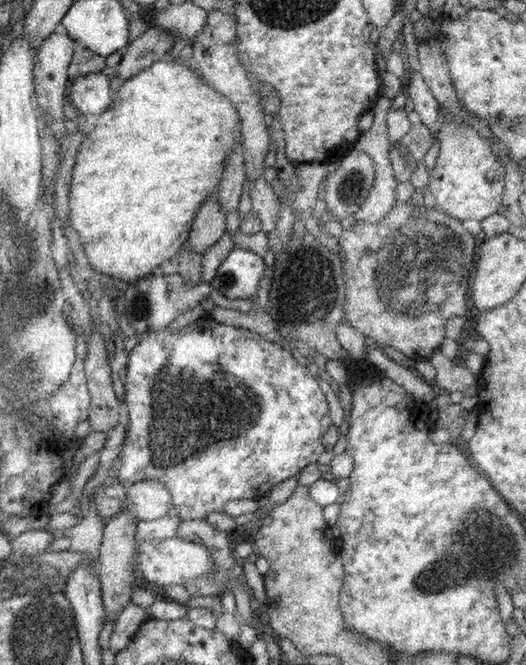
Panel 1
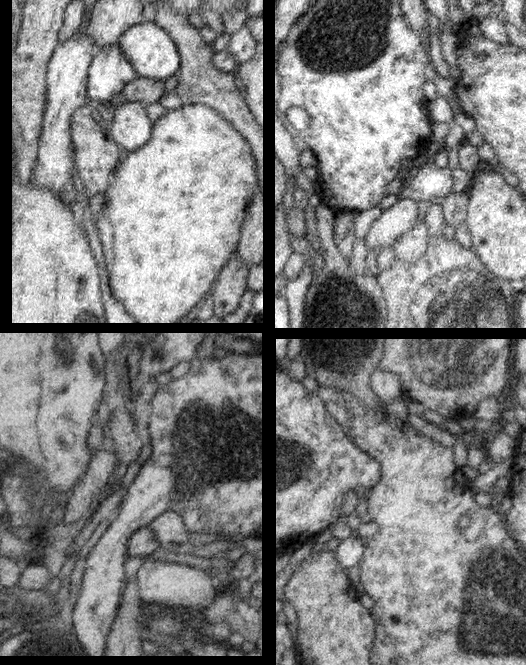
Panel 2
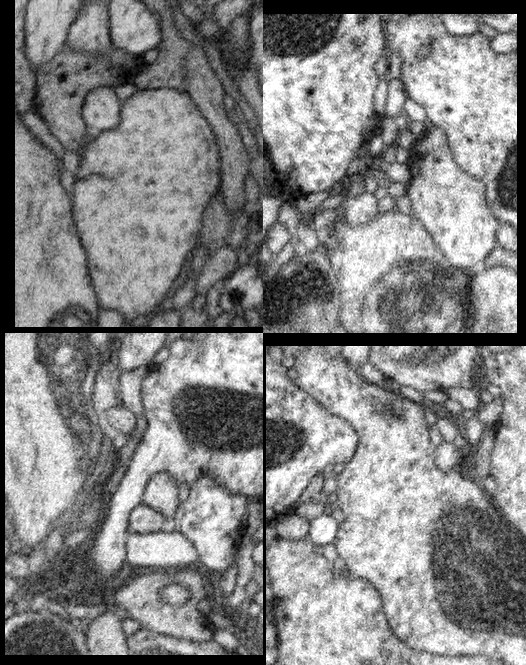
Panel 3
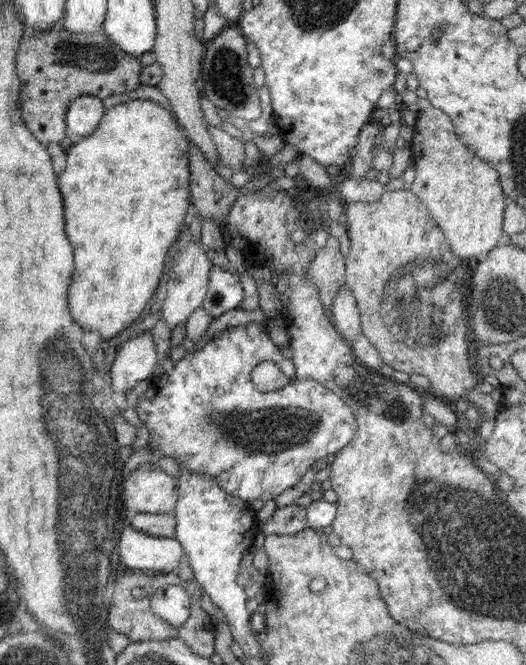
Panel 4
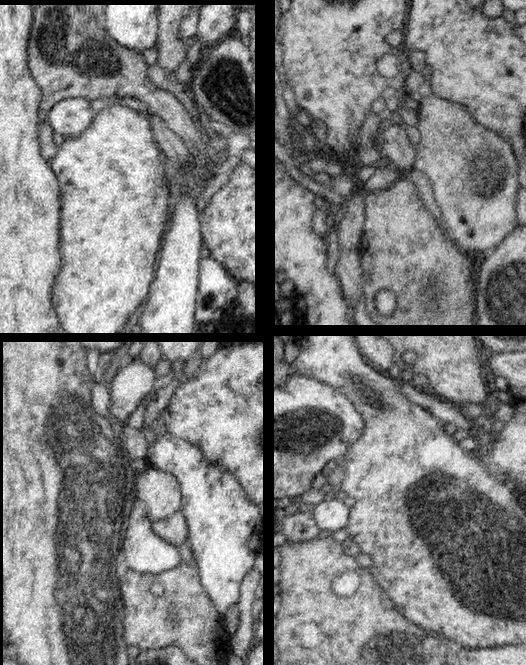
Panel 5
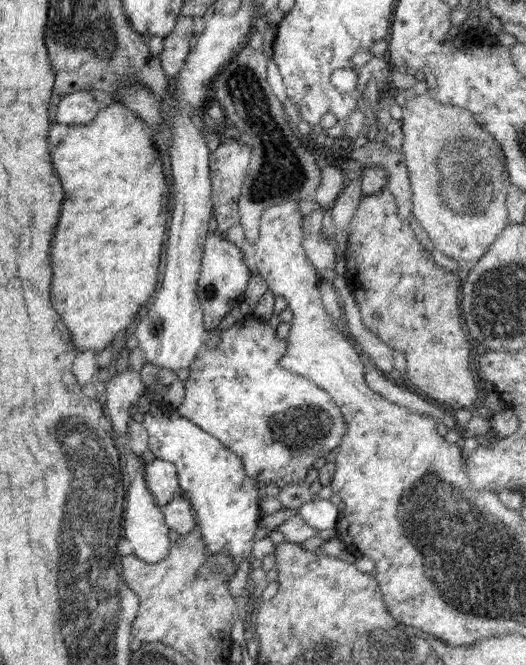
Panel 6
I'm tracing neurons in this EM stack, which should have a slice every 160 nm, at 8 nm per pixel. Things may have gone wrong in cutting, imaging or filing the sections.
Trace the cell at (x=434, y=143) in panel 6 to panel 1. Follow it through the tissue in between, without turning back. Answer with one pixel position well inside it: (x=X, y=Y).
(x=468, y=182)

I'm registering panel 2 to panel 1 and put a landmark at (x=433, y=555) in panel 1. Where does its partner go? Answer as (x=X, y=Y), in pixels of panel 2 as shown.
(x=460, y=619)

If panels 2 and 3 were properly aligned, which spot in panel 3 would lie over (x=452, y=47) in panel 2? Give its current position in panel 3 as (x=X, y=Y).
(x=398, y=34)

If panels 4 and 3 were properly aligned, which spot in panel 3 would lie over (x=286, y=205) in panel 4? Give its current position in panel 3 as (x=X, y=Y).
(x=276, y=219)

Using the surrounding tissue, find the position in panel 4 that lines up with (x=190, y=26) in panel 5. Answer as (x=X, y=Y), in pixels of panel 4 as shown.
(x=198, y=21)

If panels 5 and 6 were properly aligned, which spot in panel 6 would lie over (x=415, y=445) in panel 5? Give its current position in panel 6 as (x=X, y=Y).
(x=405, y=442)

